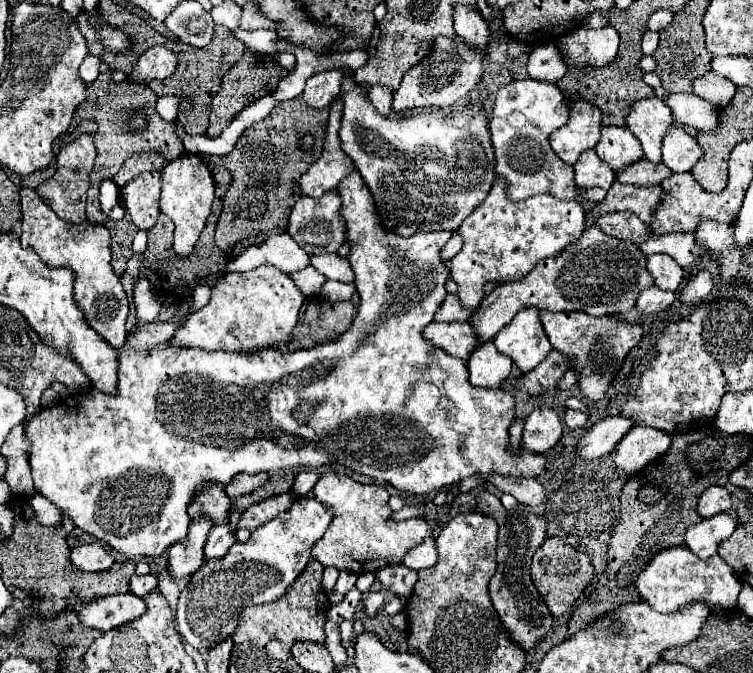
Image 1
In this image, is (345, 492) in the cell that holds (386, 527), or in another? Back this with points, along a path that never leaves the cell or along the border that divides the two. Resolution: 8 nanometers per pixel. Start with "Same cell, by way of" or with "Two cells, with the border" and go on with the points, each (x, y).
Same cell, by way of (363, 508)

